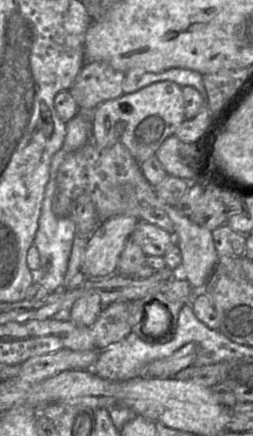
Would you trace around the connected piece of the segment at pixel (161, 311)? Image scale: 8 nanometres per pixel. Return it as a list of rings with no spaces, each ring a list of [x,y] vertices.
[[[158,300],[147,302],[141,312],[140,331],[153,339],[169,337],[172,332],[172,316],[168,308]]]

